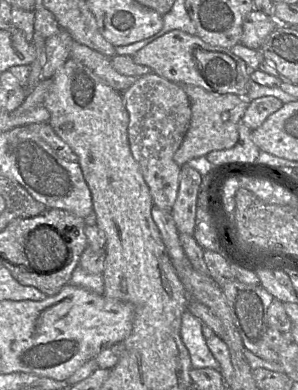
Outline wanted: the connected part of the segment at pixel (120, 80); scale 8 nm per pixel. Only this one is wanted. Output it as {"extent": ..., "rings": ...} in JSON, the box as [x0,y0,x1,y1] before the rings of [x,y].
{"extent":[70,41,138,92],"rings":[[[75,41],[70,50],[70,58],[82,63],[109,86],[119,92],[124,92],[138,78],[118,73],[111,65],[111,58]]]}

